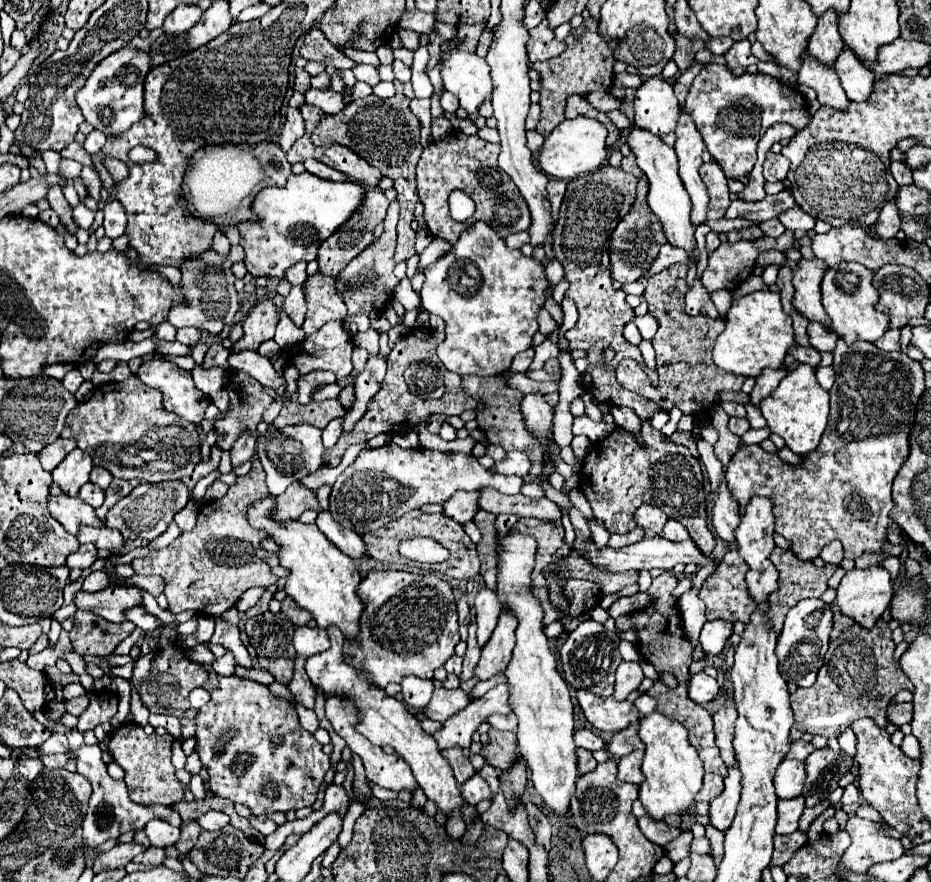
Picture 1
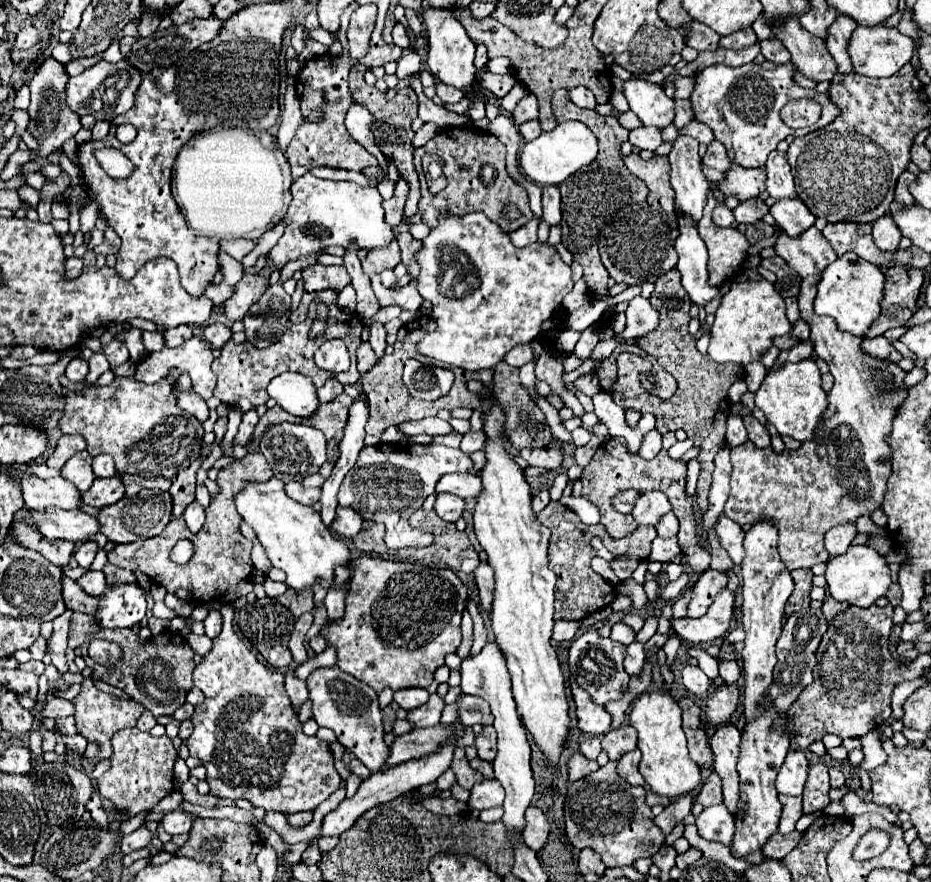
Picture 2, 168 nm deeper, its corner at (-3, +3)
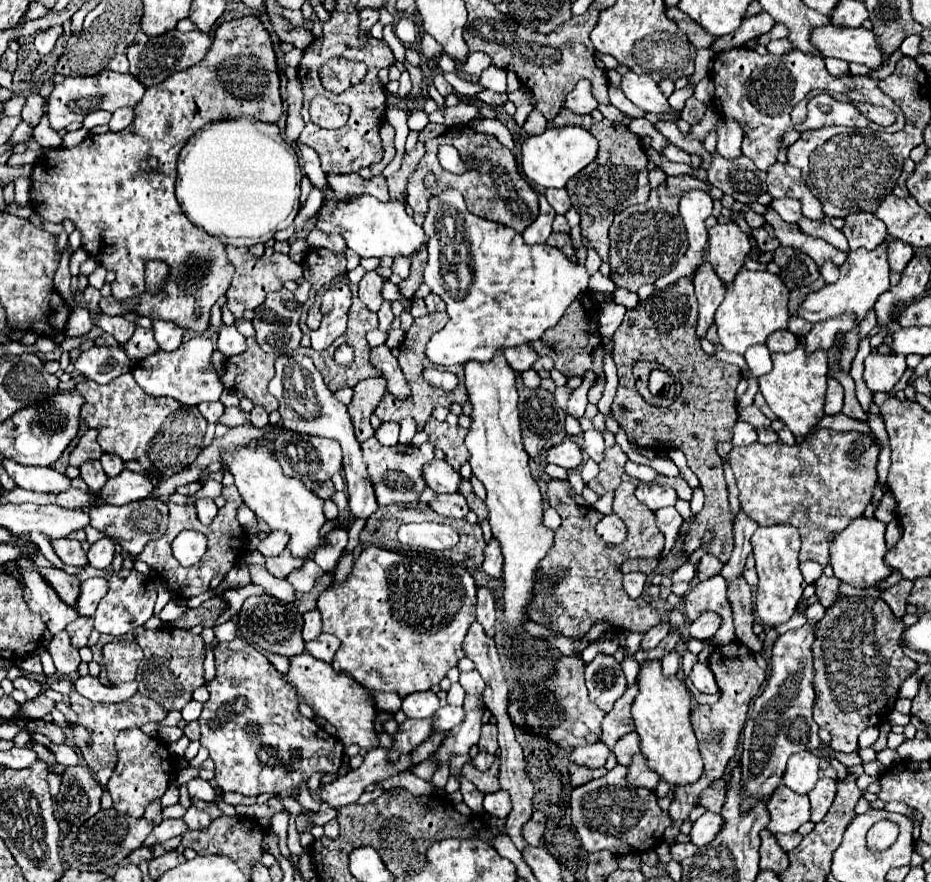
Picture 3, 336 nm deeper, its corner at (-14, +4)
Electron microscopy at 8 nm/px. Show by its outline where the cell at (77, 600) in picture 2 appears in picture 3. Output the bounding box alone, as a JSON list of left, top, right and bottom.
[41,568,81,608]

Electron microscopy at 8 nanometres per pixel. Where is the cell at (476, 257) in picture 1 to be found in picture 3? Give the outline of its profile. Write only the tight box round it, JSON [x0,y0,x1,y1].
[423,190,589,366]

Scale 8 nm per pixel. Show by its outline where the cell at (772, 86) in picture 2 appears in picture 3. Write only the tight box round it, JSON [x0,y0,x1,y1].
[711,48,903,170]

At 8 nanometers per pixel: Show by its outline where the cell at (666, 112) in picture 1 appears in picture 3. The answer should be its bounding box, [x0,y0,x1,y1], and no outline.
[621,72,671,114]

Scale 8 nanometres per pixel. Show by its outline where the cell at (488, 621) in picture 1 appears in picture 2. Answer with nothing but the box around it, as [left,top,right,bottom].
[474,561,494,611]

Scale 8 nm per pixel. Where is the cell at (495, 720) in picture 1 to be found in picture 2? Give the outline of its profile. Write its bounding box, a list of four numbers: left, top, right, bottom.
[456,693,492,727]

